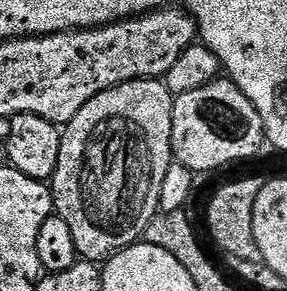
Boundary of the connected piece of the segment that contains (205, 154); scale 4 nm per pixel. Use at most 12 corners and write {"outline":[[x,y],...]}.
{"outline":[[220,77],[175,99],[171,153],[190,171],[251,159],[263,122]]}

